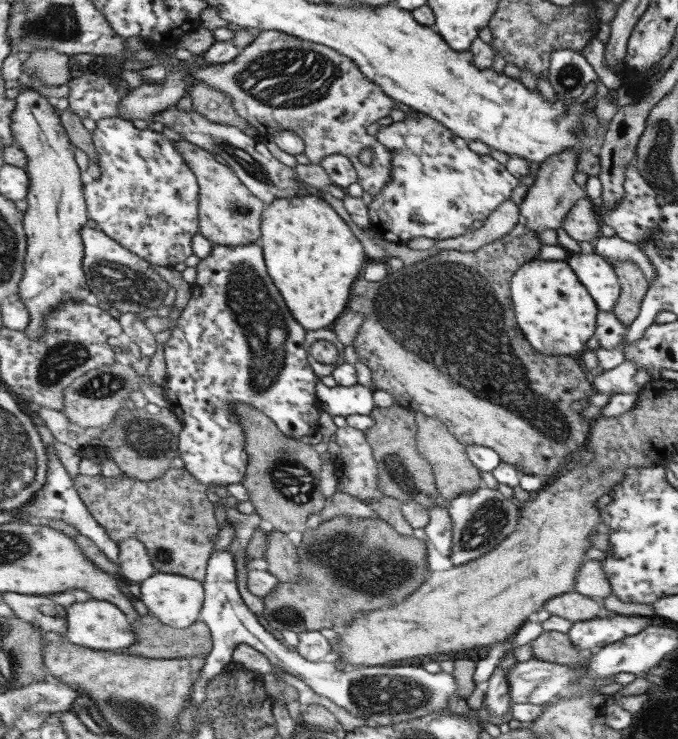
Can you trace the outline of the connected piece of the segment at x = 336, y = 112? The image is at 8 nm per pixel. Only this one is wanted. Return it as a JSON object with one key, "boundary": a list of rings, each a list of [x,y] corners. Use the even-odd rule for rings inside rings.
{"boundary":[[[271,30],[261,31],[238,58],[225,64],[201,66],[197,60],[162,58],[151,51],[151,45],[129,55],[127,61],[139,62],[145,68],[162,65],[167,75],[180,65],[188,65],[191,78],[231,96],[239,116],[249,120],[262,139],[270,139],[283,130],[295,131],[304,137],[310,162],[318,165],[332,154],[349,156],[358,172],[358,184],[374,197],[393,177],[391,150],[379,150],[380,142],[371,142],[375,135],[367,134],[367,126],[389,116],[399,104],[365,77],[351,58],[334,48]],[[366,153],[370,153],[370,162],[363,161]]]}

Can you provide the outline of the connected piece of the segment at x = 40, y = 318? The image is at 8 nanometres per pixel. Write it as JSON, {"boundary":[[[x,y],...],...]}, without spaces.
{"boundary":[[[28,76],[33,80],[18,88],[19,94],[15,98],[18,107],[13,114],[15,144],[27,153],[25,169],[31,179],[27,196],[29,206],[24,214],[28,238],[26,274],[23,275],[23,282],[19,283],[19,294],[31,312],[31,326],[25,330],[27,336],[31,336],[31,340],[39,340],[47,330],[45,322],[51,312],[69,300],[87,300],[92,293],[86,269],[83,268],[86,248],[82,228],[88,224],[89,209],[85,195],[87,179],[69,148],[71,140],[62,122],[62,112],[49,102],[49,98],[33,90],[43,83]]]}

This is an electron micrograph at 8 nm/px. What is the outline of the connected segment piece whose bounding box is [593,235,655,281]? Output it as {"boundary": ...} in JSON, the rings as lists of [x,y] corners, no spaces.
{"boundary":[[[616,235],[599,237],[599,240],[593,242],[593,253],[607,256],[612,261],[627,260],[627,262],[633,262],[642,269],[644,274],[647,273],[650,281],[651,278],[655,278],[655,267],[645,257],[645,253],[635,243],[621,240]]]}

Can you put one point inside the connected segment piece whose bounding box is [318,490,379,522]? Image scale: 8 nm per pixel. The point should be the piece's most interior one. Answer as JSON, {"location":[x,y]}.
{"location":[340,504]}

